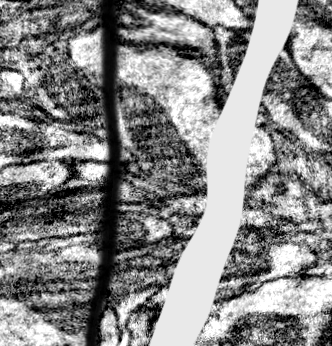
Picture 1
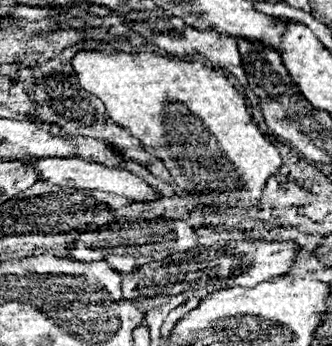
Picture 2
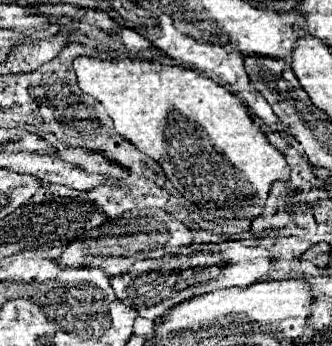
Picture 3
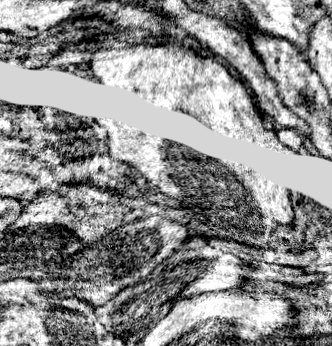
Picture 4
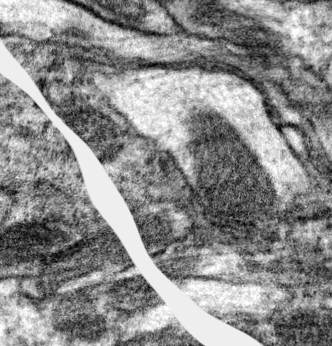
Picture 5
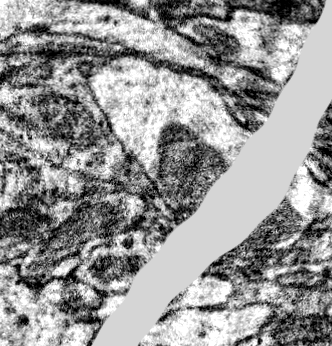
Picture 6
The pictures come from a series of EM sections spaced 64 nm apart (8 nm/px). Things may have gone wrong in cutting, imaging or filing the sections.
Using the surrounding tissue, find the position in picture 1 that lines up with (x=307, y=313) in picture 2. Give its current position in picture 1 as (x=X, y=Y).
(x=304, y=310)

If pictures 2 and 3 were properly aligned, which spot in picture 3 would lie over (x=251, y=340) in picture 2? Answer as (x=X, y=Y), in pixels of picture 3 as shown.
(x=253, y=338)

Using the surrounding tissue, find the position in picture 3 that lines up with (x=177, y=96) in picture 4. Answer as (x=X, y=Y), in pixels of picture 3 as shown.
(x=174, y=108)

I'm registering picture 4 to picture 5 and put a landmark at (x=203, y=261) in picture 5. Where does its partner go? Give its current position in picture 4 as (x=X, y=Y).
(x=192, y=276)

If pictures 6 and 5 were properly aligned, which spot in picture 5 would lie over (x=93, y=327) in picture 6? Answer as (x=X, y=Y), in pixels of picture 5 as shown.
(x=101, y=345)

